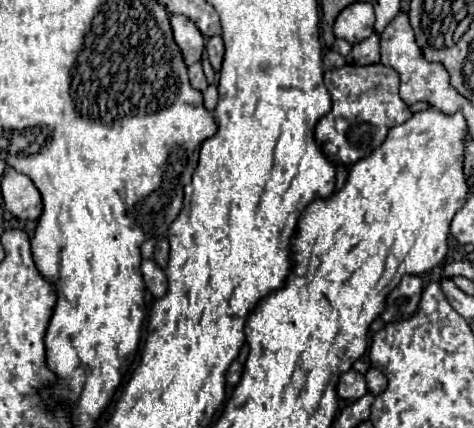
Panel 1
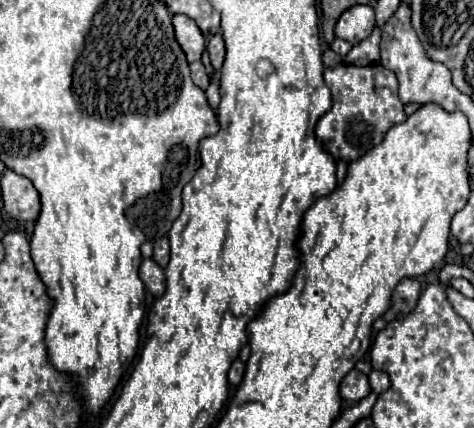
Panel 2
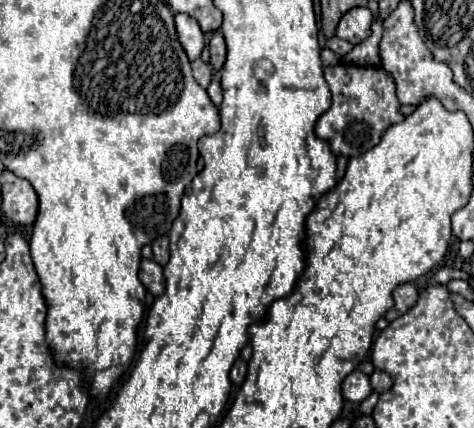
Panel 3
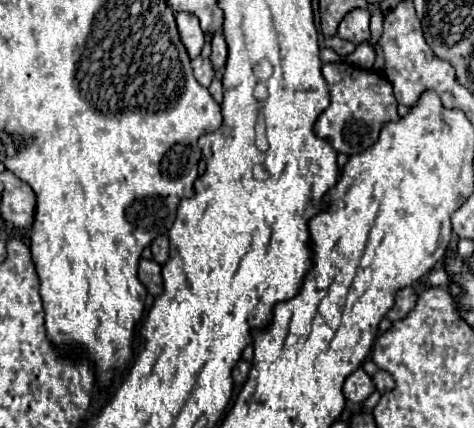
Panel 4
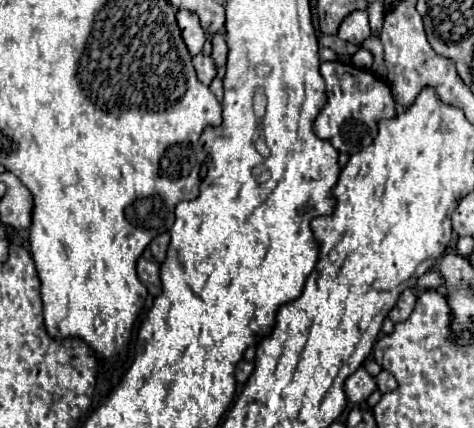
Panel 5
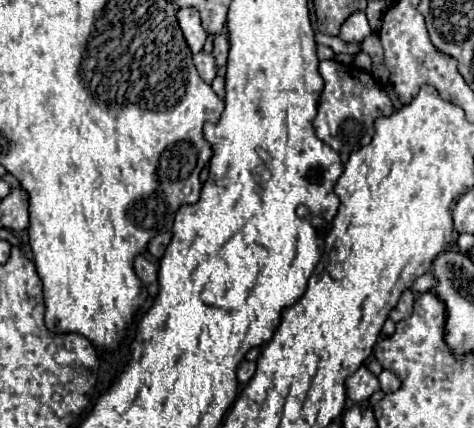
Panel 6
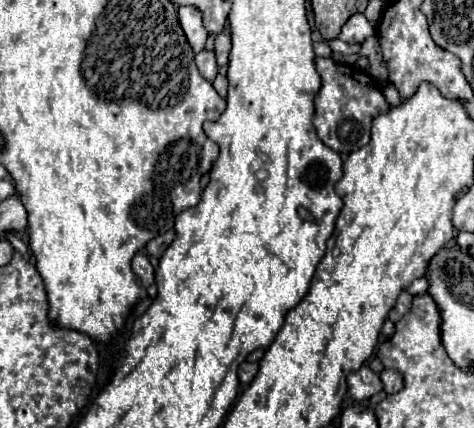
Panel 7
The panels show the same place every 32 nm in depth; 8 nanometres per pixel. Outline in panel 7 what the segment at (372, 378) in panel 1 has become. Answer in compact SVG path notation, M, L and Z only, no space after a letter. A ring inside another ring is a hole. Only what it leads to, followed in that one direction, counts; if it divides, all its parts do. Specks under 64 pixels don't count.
M382 370L380 380L384 384L384 392L386 394L396 394L404 386L404 380L402 380L400 372L396 372L396 370Z

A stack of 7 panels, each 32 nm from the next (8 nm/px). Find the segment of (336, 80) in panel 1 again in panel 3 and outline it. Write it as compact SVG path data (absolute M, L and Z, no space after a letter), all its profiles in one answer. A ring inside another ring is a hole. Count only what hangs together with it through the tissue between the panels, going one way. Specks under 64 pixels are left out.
M336 64L324 68L324 78L332 92L332 106L318 118L314 132L330 146L334 156L352 158L368 152L380 142L388 126L404 120L396 98L396 82L384 68Z

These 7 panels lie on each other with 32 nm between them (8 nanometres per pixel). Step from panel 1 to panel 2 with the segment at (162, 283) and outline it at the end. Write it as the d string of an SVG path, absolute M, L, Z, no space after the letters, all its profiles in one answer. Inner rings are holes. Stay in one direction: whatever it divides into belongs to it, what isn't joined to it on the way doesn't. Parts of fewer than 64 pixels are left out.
M142 260L140 278L150 294L164 294L164 290L166 290L164 270L154 260Z

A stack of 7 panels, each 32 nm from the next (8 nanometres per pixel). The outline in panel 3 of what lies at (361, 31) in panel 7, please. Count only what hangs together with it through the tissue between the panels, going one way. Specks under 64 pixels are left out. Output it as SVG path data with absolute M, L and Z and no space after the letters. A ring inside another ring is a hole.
M356 6L348 10L336 28L336 36L342 40L348 40L352 44L360 44L370 36L370 26L374 22L374 14L366 6Z

